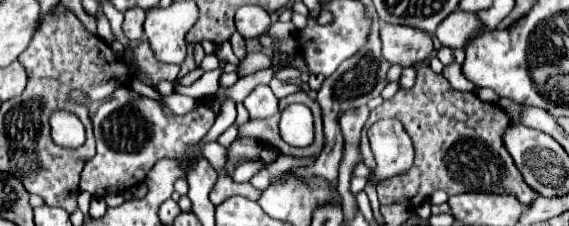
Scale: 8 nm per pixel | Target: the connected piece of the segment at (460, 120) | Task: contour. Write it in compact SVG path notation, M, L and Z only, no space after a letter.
M427 64L419 66L413 88L399 90L391 100L385 100L381 106L371 110L361 132L361 154L369 168L375 168L375 162L369 148L367 130L373 122L383 118L401 120L403 128L413 140L415 162L403 174L383 180L377 186L381 204L403 204L413 210L439 188L449 196L461 192L511 194L525 206L537 198L537 192L523 182L521 172L515 168L513 158L503 144L503 134L511 124L509 116L497 104L479 100L473 92L455 90L445 76L435 74Z

